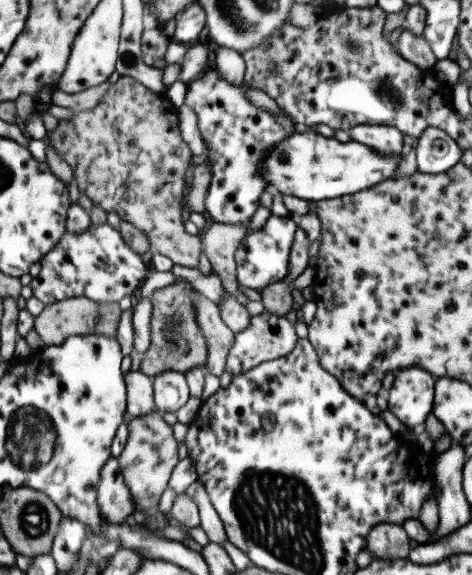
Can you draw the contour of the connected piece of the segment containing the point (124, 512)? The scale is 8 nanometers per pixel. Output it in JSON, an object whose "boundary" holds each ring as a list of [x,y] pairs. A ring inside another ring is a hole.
{"boundary":[[[112,455],[100,472],[99,484],[97,485],[97,502],[101,509],[100,517],[110,525],[125,525],[125,520],[135,513],[133,497],[125,484],[118,459]]]}

